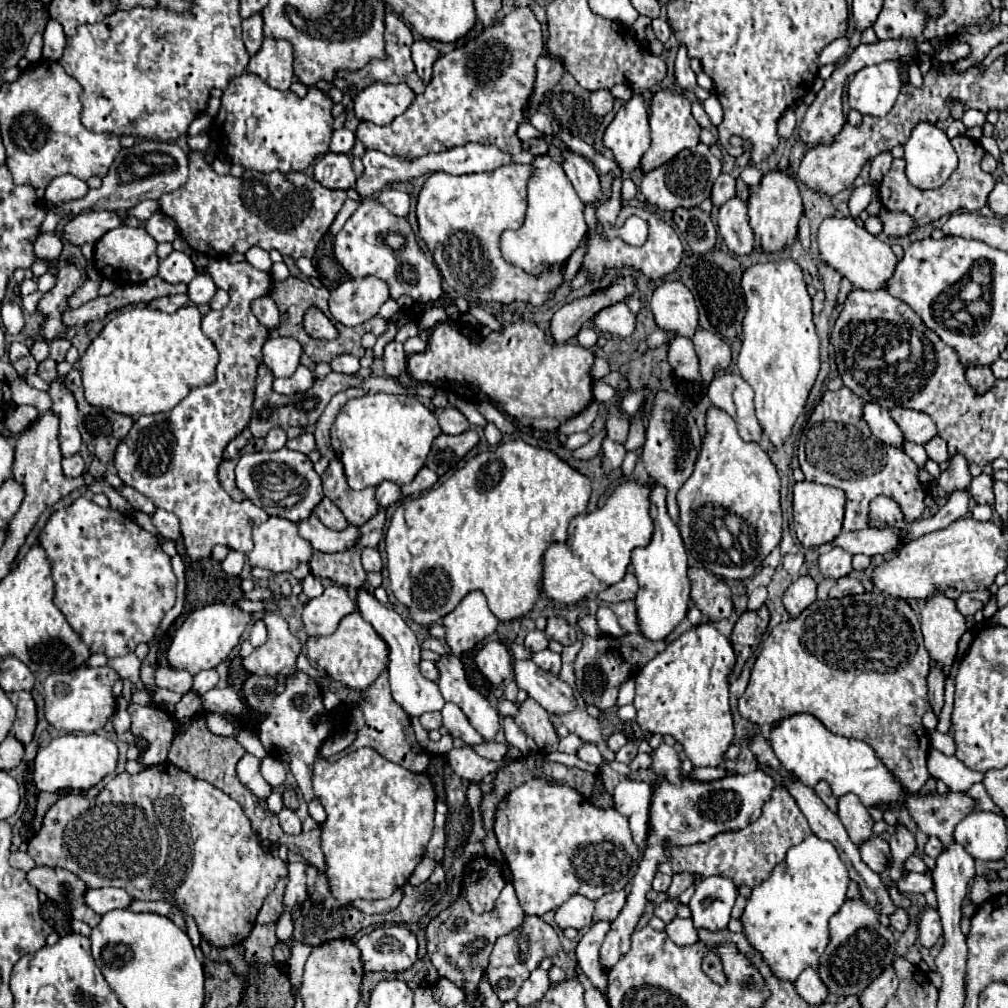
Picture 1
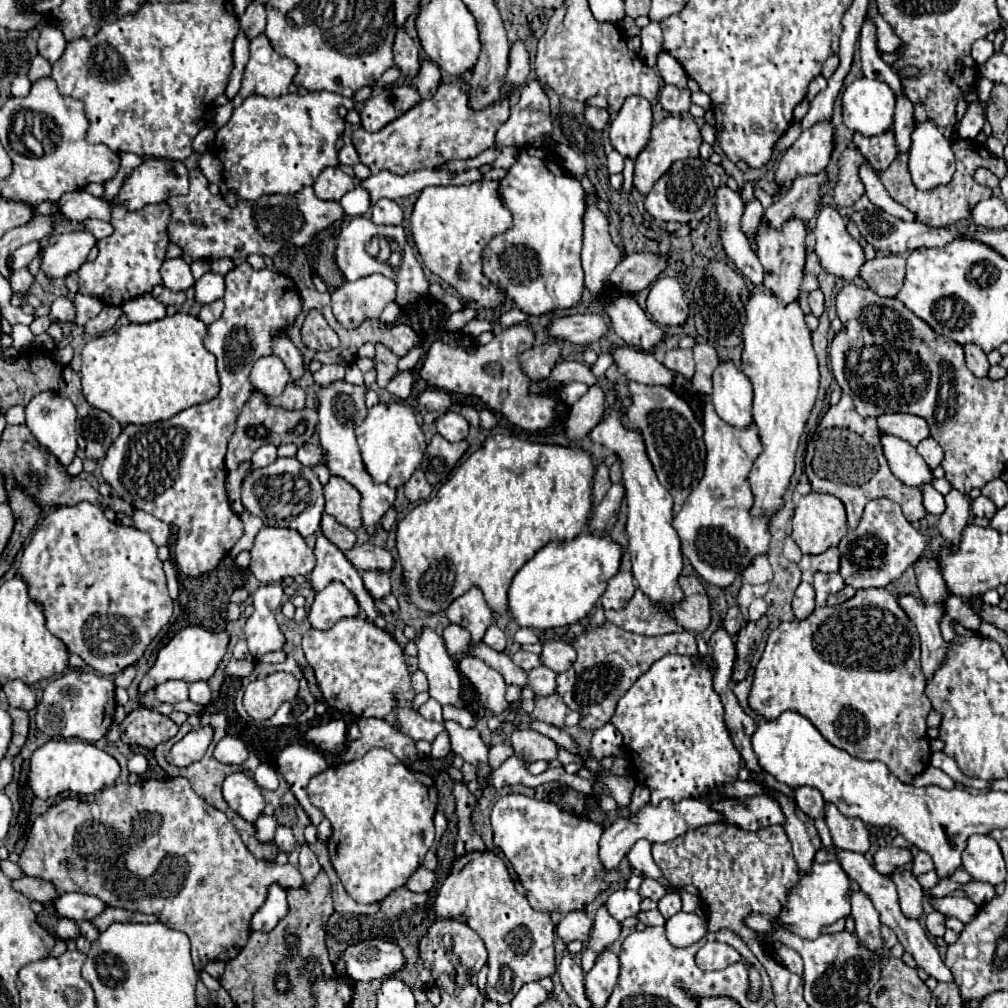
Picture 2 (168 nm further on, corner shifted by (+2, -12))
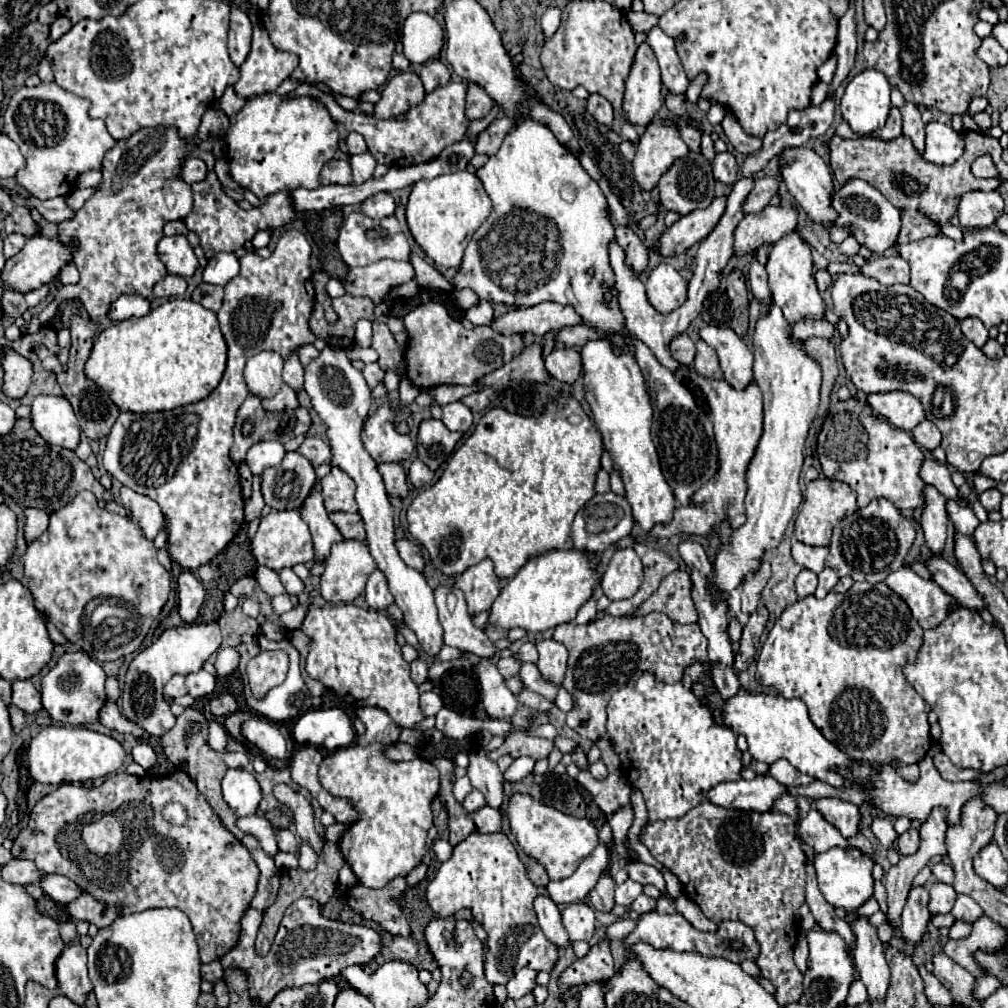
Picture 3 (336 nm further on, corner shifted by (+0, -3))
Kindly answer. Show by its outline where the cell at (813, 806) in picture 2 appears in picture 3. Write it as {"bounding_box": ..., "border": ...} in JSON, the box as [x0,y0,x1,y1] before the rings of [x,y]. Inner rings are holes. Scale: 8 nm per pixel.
{"bounding_box":[769,758,799,786],"border":[[[779,758],[769,766],[769,776],[773,776],[777,782],[781,782],[785,786],[793,786],[793,784],[797,784],[799,772],[785,758]]]}

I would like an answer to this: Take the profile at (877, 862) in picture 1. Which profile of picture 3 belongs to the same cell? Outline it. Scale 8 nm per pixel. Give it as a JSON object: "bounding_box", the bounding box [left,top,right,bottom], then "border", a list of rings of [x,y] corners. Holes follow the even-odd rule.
{"bounding_box":[897,828,919,856],"border":[[[909,828],[907,832],[903,832],[897,838],[897,848],[899,848],[899,854],[903,854],[903,856],[915,854],[919,850],[919,830],[917,828]]]}

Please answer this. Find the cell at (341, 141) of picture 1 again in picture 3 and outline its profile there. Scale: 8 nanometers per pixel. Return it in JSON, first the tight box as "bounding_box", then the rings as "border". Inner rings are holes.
{"bounding_box":[345,132,367,154],"border":[[[349,132],[345,142],[347,142],[347,148],[349,148],[349,154],[363,154],[363,152],[367,152],[367,144],[365,144],[363,136],[357,134],[357,132]]]}

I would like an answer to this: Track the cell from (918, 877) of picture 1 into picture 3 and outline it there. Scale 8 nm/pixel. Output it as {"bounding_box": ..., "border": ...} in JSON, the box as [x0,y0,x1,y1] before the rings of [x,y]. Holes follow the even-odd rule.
{"bounding_box":[951,894,983,924],"border":[[[959,894],[957,902],[955,902],[953,910],[951,910],[951,914],[955,916],[955,920],[963,920],[963,922],[973,924],[975,920],[979,920],[983,916],[983,910],[981,910],[981,906],[971,896]]]}

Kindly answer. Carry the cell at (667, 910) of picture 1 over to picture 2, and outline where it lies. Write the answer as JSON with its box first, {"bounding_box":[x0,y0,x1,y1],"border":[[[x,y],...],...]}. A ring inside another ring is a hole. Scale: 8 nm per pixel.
{"bounding_box":[639,909,665,927],"border":[[[655,909],[655,911],[641,911],[639,913],[639,921],[649,925],[649,927],[655,927],[655,925],[665,925],[665,917]]]}

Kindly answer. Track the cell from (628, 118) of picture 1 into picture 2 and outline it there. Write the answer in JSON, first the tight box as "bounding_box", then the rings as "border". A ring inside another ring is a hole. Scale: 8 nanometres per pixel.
{"bounding_box":[609,97,651,159],"border":[[[627,97],[617,117],[611,121],[609,139],[615,151],[635,159],[651,139],[651,103],[643,97]]]}

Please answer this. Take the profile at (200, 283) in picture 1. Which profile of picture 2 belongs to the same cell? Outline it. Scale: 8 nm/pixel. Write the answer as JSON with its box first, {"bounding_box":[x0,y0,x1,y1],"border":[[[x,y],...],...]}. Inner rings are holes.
{"bounding_box":[195,273,225,305],"border":[[[205,273],[197,283],[195,283],[195,301],[201,305],[213,303],[221,299],[225,293],[225,281],[221,275],[215,273]]]}

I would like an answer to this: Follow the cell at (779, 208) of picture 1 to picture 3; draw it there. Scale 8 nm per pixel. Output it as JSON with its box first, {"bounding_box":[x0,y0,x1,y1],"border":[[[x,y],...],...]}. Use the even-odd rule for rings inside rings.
{"bounding_box":[767,232,827,324],"border":[[[791,232],[791,234],[783,236],[779,242],[773,244],[771,254],[769,254],[769,262],[767,262],[767,274],[769,274],[769,288],[771,288],[771,294],[773,294],[773,302],[777,306],[781,306],[785,320],[789,324],[795,324],[803,318],[821,320],[825,316],[827,306],[821,300],[821,294],[815,286],[811,250],[799,234]]]}

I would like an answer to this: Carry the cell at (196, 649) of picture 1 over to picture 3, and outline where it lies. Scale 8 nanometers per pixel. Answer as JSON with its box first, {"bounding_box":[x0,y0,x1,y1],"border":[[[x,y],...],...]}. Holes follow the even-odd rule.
{"bounding_box":[123,624,221,736],"border":[[[185,624],[179,628],[165,630],[153,644],[141,650],[129,664],[125,672],[123,686],[123,716],[141,728],[145,728],[151,736],[161,736],[175,726],[175,716],[171,714],[169,704],[163,698],[163,684],[173,674],[191,674],[197,672],[203,662],[217,652],[221,644],[219,626],[213,624]]]}

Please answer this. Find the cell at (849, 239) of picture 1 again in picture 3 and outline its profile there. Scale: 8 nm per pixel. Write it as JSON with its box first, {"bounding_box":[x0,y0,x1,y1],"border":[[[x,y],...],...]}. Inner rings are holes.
{"bounding_box":[777,146,837,226],"border":[[[791,146],[791,148],[783,148],[777,156],[779,160],[779,172],[781,178],[787,186],[787,190],[791,192],[791,196],[799,202],[799,206],[819,224],[831,226],[837,218],[837,212],[831,208],[831,194],[833,194],[833,178],[829,168],[825,166],[825,162],[821,160],[821,156],[809,148],[809,146]]]}

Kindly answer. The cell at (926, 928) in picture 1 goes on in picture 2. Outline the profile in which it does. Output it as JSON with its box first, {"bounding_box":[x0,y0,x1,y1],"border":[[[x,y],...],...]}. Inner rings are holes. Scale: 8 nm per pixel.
{"bounding_box":[925,911,945,937],"border":[[[933,911],[925,917],[925,927],[927,927],[931,937],[943,937],[943,933],[945,933],[945,923],[943,921],[945,921],[945,917],[937,911]]]}

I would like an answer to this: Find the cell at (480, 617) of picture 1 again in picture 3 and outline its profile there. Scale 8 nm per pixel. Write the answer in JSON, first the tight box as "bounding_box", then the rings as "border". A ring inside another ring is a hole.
{"bounding_box":[455,558,501,616],"border":[[[489,558],[469,566],[463,574],[459,574],[455,586],[463,590],[471,616],[489,610],[501,592],[501,580],[497,578]]]}

